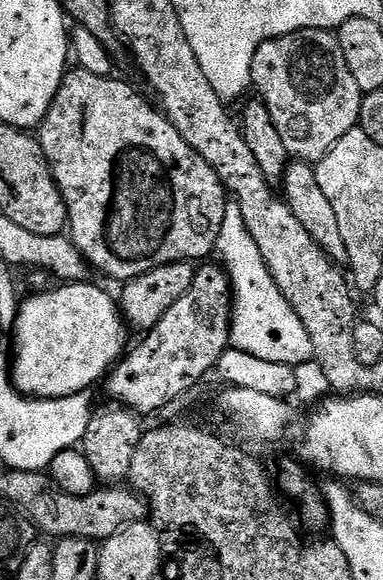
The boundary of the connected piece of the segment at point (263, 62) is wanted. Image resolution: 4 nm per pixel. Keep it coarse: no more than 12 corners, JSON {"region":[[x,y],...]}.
{"region":[[337,33],[260,44],[250,80],[291,159],[358,126]]}

